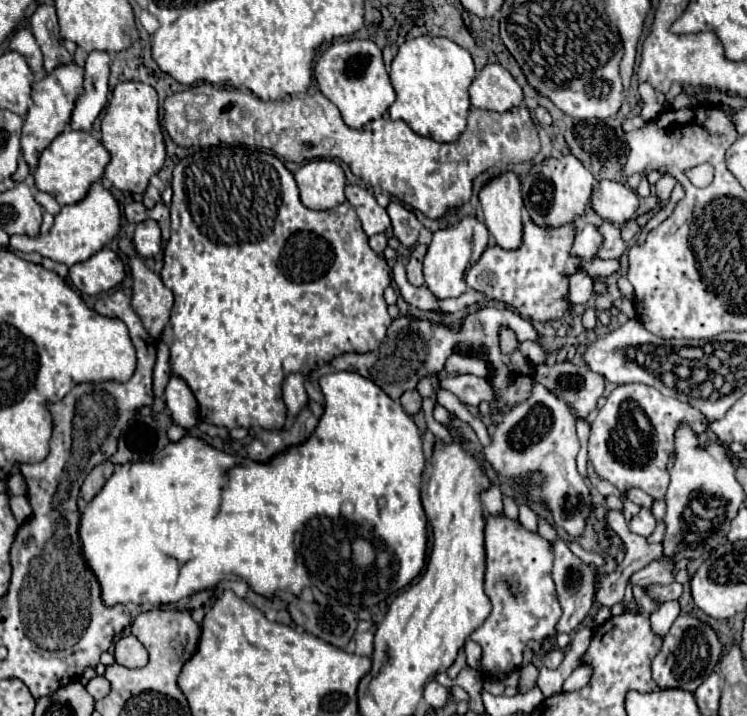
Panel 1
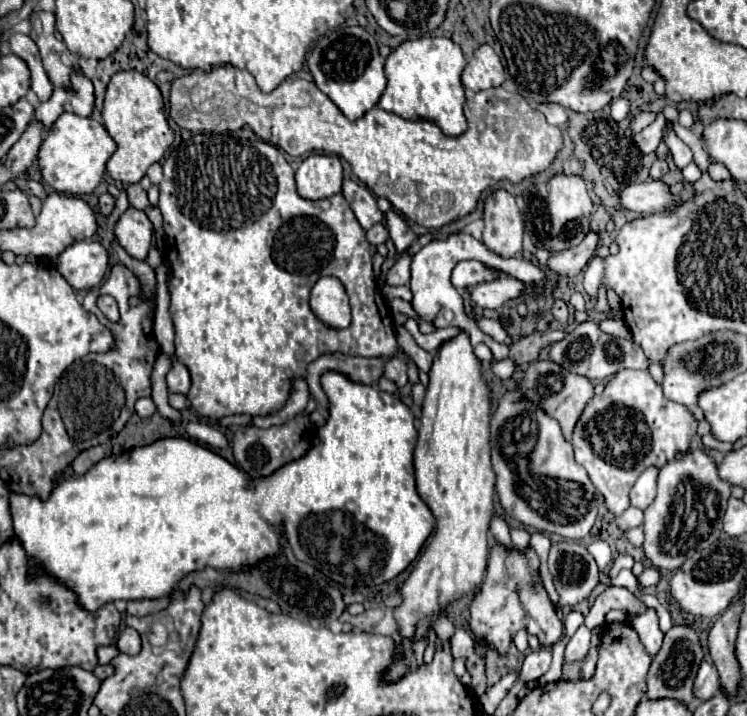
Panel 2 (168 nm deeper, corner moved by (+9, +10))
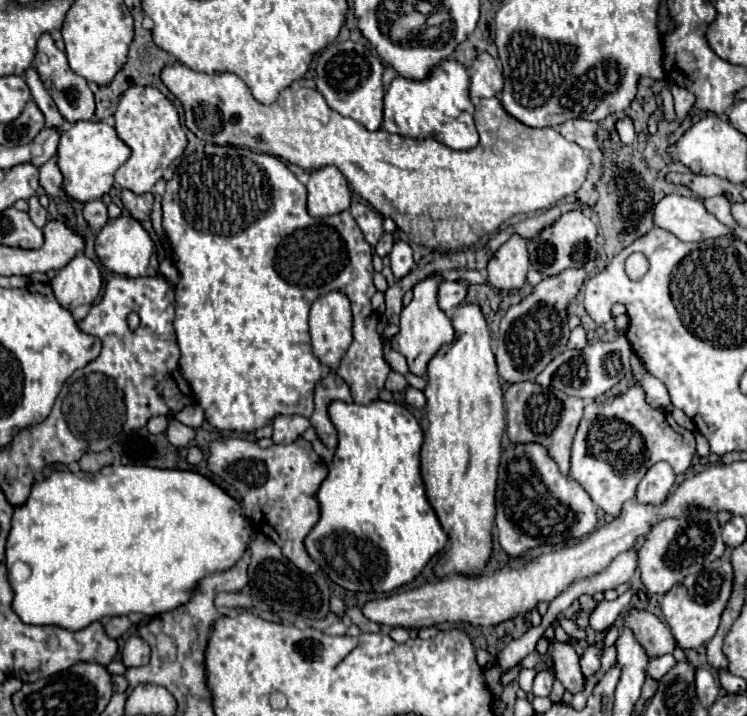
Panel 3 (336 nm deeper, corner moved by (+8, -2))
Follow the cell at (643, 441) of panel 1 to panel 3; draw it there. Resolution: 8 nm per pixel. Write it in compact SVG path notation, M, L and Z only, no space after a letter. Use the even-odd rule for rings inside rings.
M631 382L627 386L625 392L617 394L613 398L613 402L605 404L599 400L593 400L585 406L585 416L579 424L579 430L575 434L573 440L573 452L571 452L571 470L569 476L573 480L577 480L587 494L591 496L591 500L605 512L611 516L617 516L617 512L621 512L621 506L627 500L635 498L635 488L641 482L641 478L645 476L645 472L657 464L657 462L667 462L675 474L685 474L691 468L695 456L695 436L681 428L665 410L657 410L653 408L647 400L645 400L645 390L641 388L641 384Z

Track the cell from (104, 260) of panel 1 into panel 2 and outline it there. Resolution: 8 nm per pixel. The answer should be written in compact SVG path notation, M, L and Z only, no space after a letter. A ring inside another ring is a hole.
M80 240L68 246L56 260L54 268L76 290L88 290L100 284L108 270L108 254L102 244Z

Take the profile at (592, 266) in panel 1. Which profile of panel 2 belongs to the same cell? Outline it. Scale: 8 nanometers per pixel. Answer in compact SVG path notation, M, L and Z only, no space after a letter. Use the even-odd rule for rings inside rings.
M452 234L444 240L432 240L430 244L426 244L418 254L414 254L412 258L412 280L410 280L410 288L412 288L412 308L416 310L418 314L418 320L424 320L424 322L430 322L434 324L434 328L462 328L470 334L472 338L472 344L478 344L478 342L484 342L488 344L492 350L494 350L494 356L496 358L506 358L508 356L508 348L506 352L502 352L504 346L496 344L490 336L486 336L484 332L480 332L480 328L476 326L476 322L472 322L464 308L462 308L462 296L456 288L452 288L450 284L450 274L452 274L452 268L460 262L460 260L480 260L482 264L490 266L490 268L496 268L496 270L502 270L506 272L508 276L514 276L522 282L536 282L544 276L544 272L540 270L540 266L532 264L532 262L524 262L522 258L508 258L504 260L502 256L492 256L492 252L488 252L488 248L484 248L484 244L480 244L476 238L472 238L470 234Z

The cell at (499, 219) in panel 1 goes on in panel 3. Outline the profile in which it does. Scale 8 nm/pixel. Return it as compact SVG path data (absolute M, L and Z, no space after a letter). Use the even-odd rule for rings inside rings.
M513 232L511 238L499 246L487 264L487 278L497 288L523 288L529 270L529 254L525 240Z

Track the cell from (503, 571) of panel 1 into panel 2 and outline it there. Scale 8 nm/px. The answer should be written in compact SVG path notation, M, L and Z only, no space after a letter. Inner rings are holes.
M500 546L492 548L488 560L488 572L482 584L480 594L474 598L470 606L470 630L478 634L478 638L492 644L500 654L506 654L510 646L510 638L520 630L526 628L530 634L538 636L544 648L552 648L564 636L564 624L558 618L538 572L538 556L532 548L526 552L504 550Z

